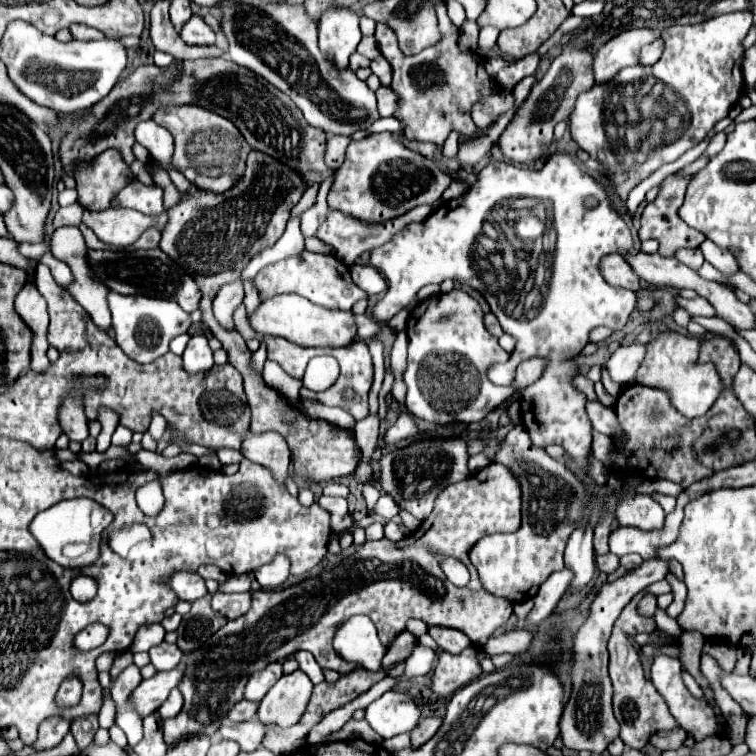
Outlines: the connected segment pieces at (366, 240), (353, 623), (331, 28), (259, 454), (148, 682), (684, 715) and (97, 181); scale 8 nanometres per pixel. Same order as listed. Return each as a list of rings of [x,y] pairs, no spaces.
[[[419,205],[415,209],[411,209],[409,213],[405,213],[403,217],[397,217],[397,221],[387,221],[387,225],[359,225],[359,221],[351,221],[347,215],[339,213],[339,211],[329,211],[321,223],[319,223],[319,229],[317,229],[317,237],[325,243],[329,243],[333,249],[335,249],[335,257],[339,257],[339,261],[343,261],[345,265],[353,265],[355,259],[365,253],[365,251],[371,251],[379,245],[385,245],[387,241],[391,241],[399,231],[403,231],[407,225],[411,223],[421,223],[429,217],[433,209],[429,205]]]
[[[355,615],[343,623],[335,635],[333,647],[345,661],[355,661],[369,671],[381,669],[385,647],[367,615]]]
[[[331,5],[319,19],[319,47],[339,67],[349,67],[349,57],[361,41],[359,15],[353,9]]]
[[[247,431],[243,445],[241,445],[241,453],[249,461],[255,461],[255,463],[271,469],[271,473],[275,473],[275,479],[279,483],[285,481],[287,471],[289,471],[291,453],[289,453],[283,437],[279,437],[279,433]]]
[[[171,669],[171,671],[159,671],[151,679],[143,679],[141,685],[133,693],[133,703],[139,709],[139,713],[145,717],[159,709],[159,705],[169,697],[171,689],[179,687],[183,679],[183,669]]]
[[[655,657],[653,667],[651,667],[651,683],[655,685],[655,689],[663,695],[671,715],[677,719],[677,723],[695,739],[695,741],[703,741],[703,737],[709,735],[717,735],[717,721],[715,721],[715,713],[711,713],[711,707],[707,705],[707,701],[703,699],[695,699],[689,689],[685,687],[683,679],[679,677],[679,661],[671,661],[671,657]]]
[[[107,149],[89,163],[81,163],[75,171],[81,207],[89,211],[105,211],[117,193],[133,181],[129,165],[117,149]]]

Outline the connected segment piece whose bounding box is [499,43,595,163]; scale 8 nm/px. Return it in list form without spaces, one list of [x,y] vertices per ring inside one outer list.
[[[573,43],[565,45],[563,51],[553,59],[545,77],[531,89],[531,95],[527,97],[523,107],[519,107],[517,117],[511,121],[511,125],[507,125],[505,133],[501,135],[499,145],[503,155],[517,163],[529,163],[543,157],[545,149],[551,145],[555,125],[569,117],[577,95],[591,89],[591,85],[595,85],[593,51],[589,47],[579,49]]]

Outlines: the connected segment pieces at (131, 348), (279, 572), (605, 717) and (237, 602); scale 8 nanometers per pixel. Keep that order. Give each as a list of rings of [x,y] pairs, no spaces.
[[[109,293],[107,303],[113,315],[113,333],[115,333],[117,345],[123,349],[127,357],[131,357],[137,363],[151,363],[163,353],[167,353],[171,339],[181,333],[187,333],[191,325],[189,313],[183,313],[179,305],[167,299]]]
[[[279,555],[279,557],[275,557],[275,561],[273,561],[271,565],[259,567],[253,575],[255,575],[255,579],[259,581],[261,589],[265,589],[265,591],[275,591],[275,589],[279,589],[279,587],[287,581],[287,577],[289,577],[289,561],[287,561],[287,557]]]
[[[649,559],[645,561],[639,569],[635,569],[635,573],[615,581],[615,583],[605,583],[599,591],[599,595],[595,597],[593,605],[591,605],[591,613],[589,619],[585,621],[585,625],[577,631],[575,635],[575,643],[573,643],[573,693],[565,705],[563,717],[561,717],[561,741],[567,749],[573,751],[581,751],[587,749],[591,753],[603,753],[607,749],[607,745],[619,737],[619,723],[615,721],[613,709],[611,709],[611,695],[613,695],[613,687],[611,687],[611,679],[607,673],[607,641],[611,637],[611,629],[615,619],[619,617],[619,613],[623,611],[623,607],[645,587],[653,585],[655,581],[665,579],[669,573],[669,563],[661,561],[661,559]]]
[[[215,591],[211,595],[211,607],[227,619],[241,617],[251,605],[251,593],[223,593]]]

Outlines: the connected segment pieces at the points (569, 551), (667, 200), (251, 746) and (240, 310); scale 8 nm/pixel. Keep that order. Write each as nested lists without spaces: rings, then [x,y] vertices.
[[[581,527],[571,533],[565,547],[565,567],[573,571],[573,581],[567,595],[581,591],[595,575],[595,549],[593,549],[593,529]]]
[[[669,175],[663,185],[661,191],[657,195],[655,201],[651,201],[641,217],[641,227],[639,227],[639,237],[641,239],[657,239],[659,241],[659,253],[664,257],[672,257],[677,249],[685,247],[685,249],[695,249],[705,241],[705,235],[701,231],[691,229],[687,223],[681,221],[681,217],[677,215],[677,209],[683,203],[685,197],[685,189],[687,189],[687,181],[691,177],[677,177],[677,175]]]
[[[223,721],[219,735],[223,739],[237,741],[241,745],[241,751],[255,751],[265,737],[265,729],[263,725],[259,725],[259,721],[245,721],[245,723]]]
[[[239,305],[239,307],[235,309],[235,313],[233,313],[233,321],[235,321],[235,329],[243,335],[245,341],[251,339],[251,337],[255,335],[255,331],[253,331],[251,325],[249,325],[249,319],[247,319],[247,313],[245,313],[245,307],[243,307],[243,305]]]

